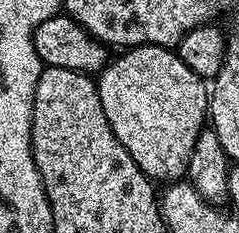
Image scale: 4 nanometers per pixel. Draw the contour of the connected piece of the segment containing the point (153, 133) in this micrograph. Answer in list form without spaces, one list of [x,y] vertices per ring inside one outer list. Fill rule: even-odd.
[[[146,43],[115,55],[97,72],[96,82],[104,117],[108,117],[112,133],[116,133],[116,141],[128,149],[128,157],[136,161],[147,179],[162,185],[181,180],[196,137],[208,123],[207,84],[180,61],[177,50],[168,47]]]

